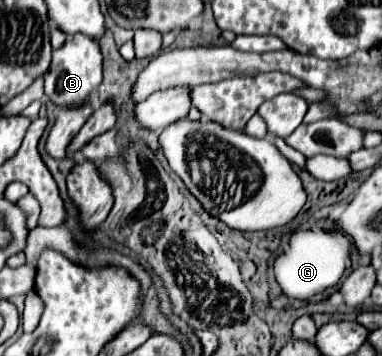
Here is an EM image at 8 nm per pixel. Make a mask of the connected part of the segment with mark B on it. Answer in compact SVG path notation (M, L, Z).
M73 35L61 49L53 51L53 63L45 73L45 95L57 107L83 107L85 103L89 103L93 91L101 85L101 79L99 43L85 35Z

